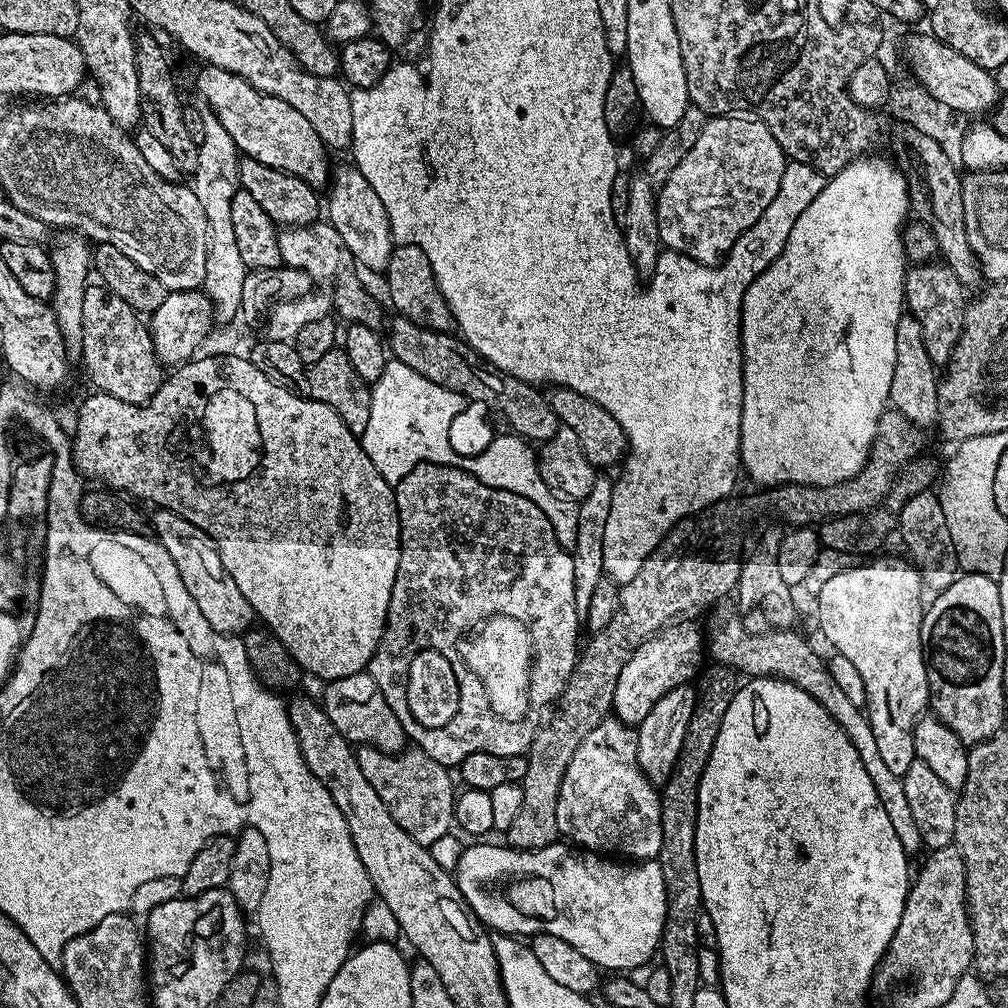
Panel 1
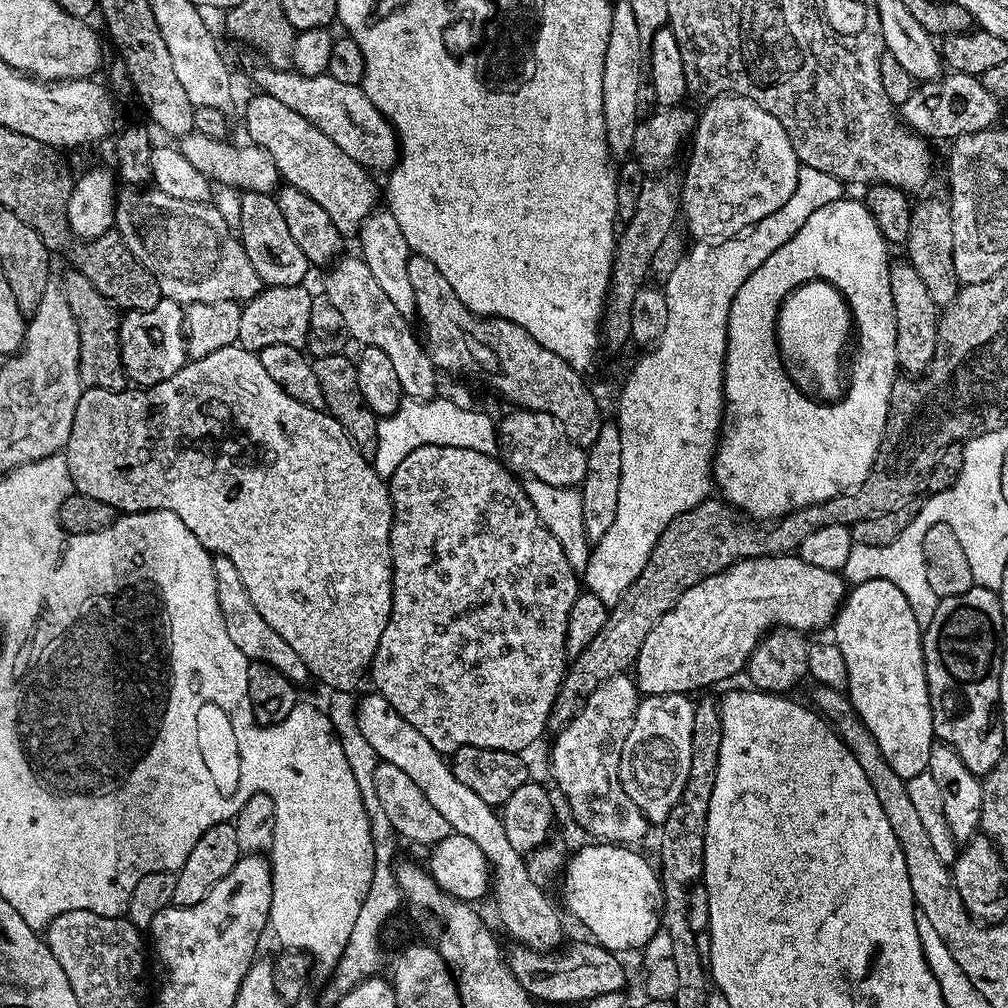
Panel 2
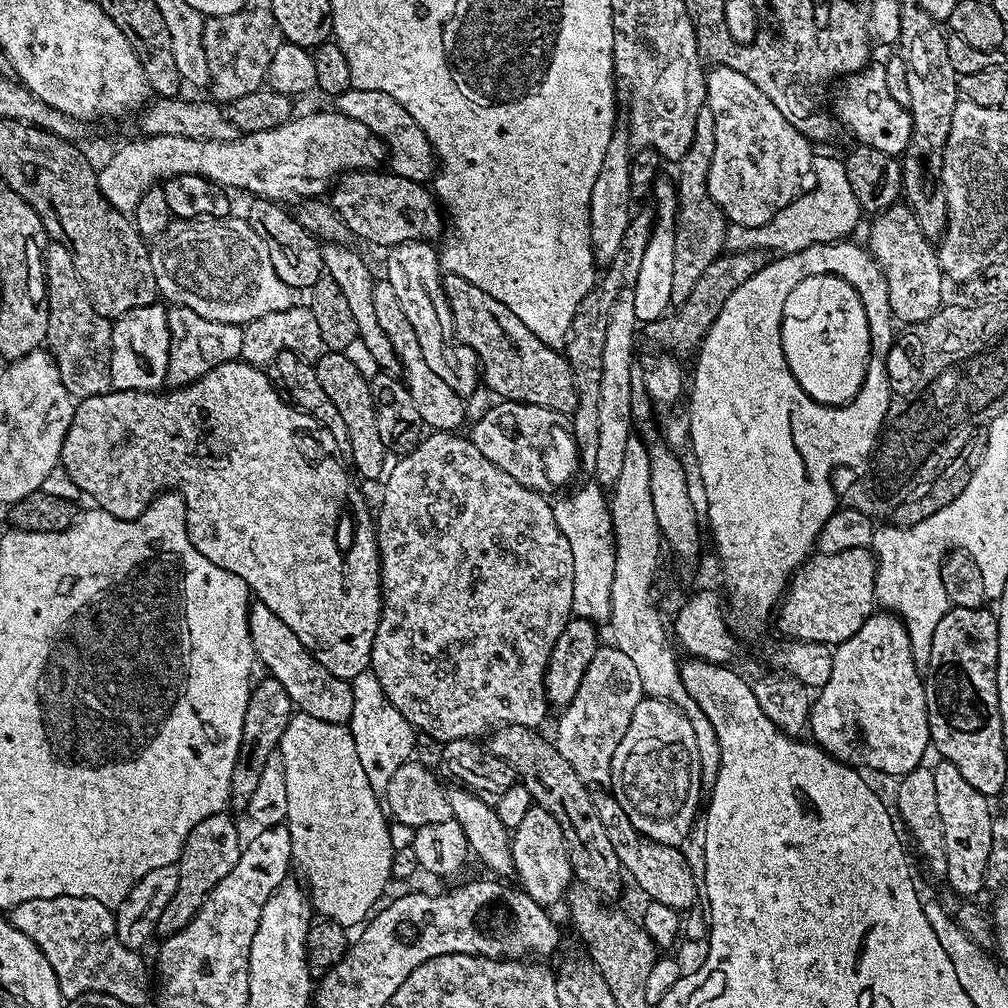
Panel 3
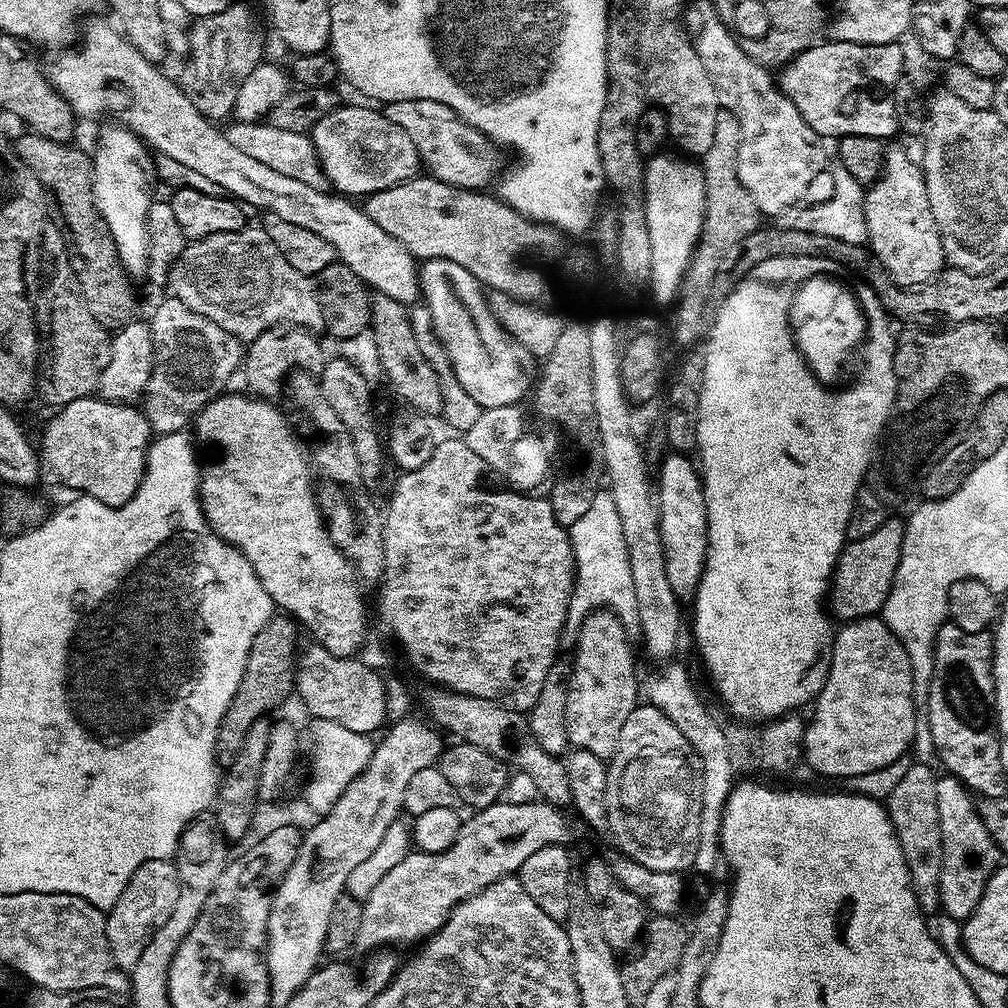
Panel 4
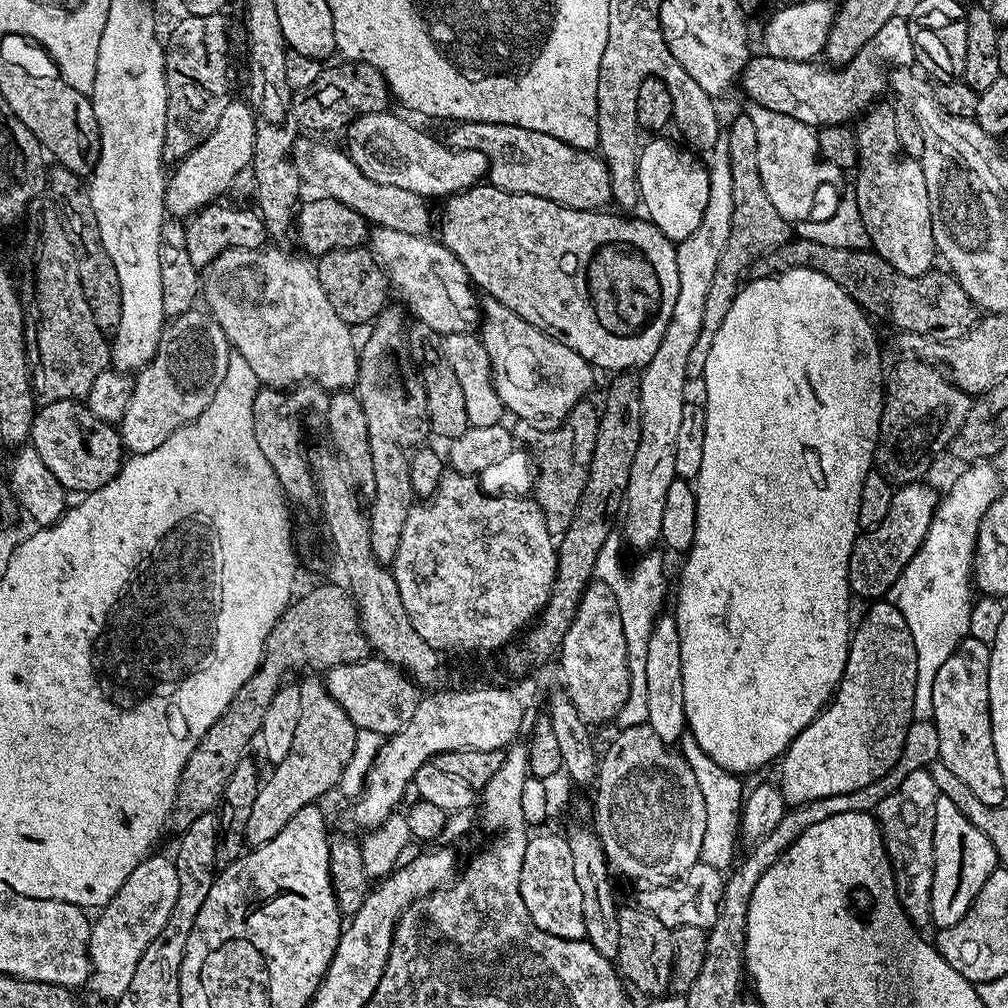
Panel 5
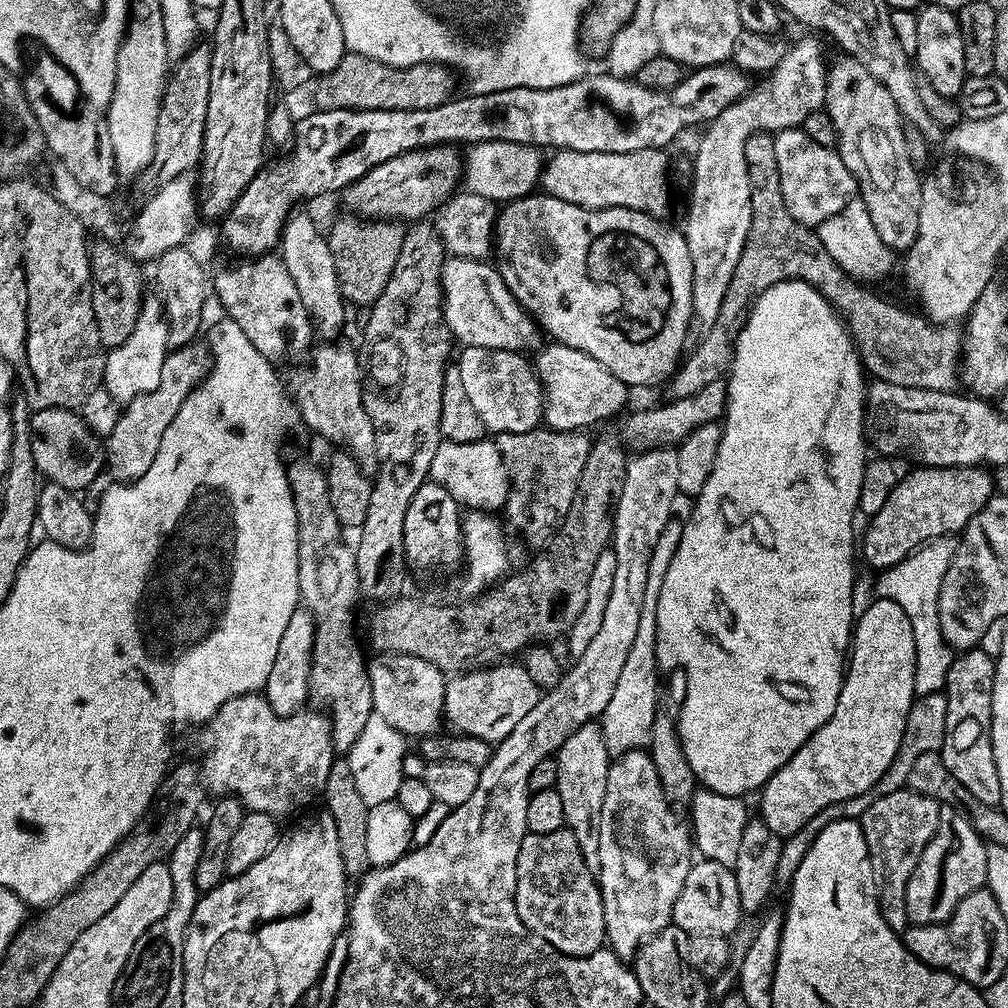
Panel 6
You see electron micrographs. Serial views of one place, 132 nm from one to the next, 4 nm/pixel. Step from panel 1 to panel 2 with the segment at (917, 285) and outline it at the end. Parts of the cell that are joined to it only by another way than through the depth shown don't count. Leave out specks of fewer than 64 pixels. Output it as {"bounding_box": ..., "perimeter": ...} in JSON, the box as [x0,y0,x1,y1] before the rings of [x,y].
{"bounding_box":[906,195,962,306],"perimeter":[[[925,195],[925,200],[917,199],[912,205],[912,217],[910,218],[910,234],[906,245],[907,263],[914,266],[914,270],[922,282],[926,282],[926,288],[930,290],[930,296],[934,298],[937,306],[947,306],[956,300],[956,294],[962,285],[960,279],[956,277],[954,270],[954,222],[952,221],[952,206],[947,199],[939,200],[936,196]]]}

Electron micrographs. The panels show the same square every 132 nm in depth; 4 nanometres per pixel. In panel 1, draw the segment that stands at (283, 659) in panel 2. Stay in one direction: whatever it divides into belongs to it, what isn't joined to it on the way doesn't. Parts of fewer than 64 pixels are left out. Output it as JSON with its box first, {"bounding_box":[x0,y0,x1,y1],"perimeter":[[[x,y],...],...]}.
{"bounding_box":[150,508,257,634],"perimeter":[[[156,508],[150,516],[150,523],[155,539],[174,558],[174,566],[178,566],[178,578],[182,578],[182,586],[186,586],[186,591],[190,598],[194,598],[198,610],[202,610],[202,618],[210,622],[210,626],[216,632],[225,634],[240,634],[253,627],[257,614],[246,602],[246,597],[242,595],[242,590],[226,574],[226,566],[222,566],[222,558],[218,554],[216,547],[212,545],[212,539],[194,522],[186,522],[178,514],[174,514],[165,508]]]}

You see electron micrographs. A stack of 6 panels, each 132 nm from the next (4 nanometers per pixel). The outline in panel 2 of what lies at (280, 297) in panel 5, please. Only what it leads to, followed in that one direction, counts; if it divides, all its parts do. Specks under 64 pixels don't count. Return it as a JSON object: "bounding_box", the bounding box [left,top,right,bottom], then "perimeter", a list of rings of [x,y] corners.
{"bounding_box":[115,190,262,306],"perimeter":[[[124,190],[116,197],[115,231],[126,242],[126,246],[154,274],[160,287],[161,297],[177,300],[182,306],[194,302],[222,302],[235,300],[247,302],[254,299],[262,287],[258,270],[250,266],[244,245],[234,235],[233,225],[227,224],[211,203],[191,204],[178,198],[169,198],[155,190]]]}

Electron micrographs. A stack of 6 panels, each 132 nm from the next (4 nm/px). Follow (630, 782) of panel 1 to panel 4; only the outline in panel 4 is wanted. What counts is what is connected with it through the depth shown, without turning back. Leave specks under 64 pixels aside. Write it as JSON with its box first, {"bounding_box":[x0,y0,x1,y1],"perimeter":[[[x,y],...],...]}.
{"bounding_box":[566,608,638,762],"perimeter":[[[606,608],[589,611],[575,632],[576,657],[570,660],[572,677],[566,694],[568,743],[573,749],[590,751],[607,762],[618,746],[618,734],[622,734],[626,718],[630,718],[632,711],[638,707],[636,660],[632,657],[629,633],[618,617]]]}

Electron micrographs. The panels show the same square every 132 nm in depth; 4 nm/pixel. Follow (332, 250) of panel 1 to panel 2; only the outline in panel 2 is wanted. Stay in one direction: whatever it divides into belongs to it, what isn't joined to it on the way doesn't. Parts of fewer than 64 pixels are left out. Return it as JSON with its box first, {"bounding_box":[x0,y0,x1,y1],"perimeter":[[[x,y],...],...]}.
{"bounding_box":[323,255,438,399],"perimeter":[[[341,255],[327,269],[329,272],[324,280],[323,295],[330,302],[334,302],[334,306],[341,312],[342,319],[346,321],[348,335],[353,341],[361,340],[361,345],[377,348],[389,356],[407,399],[433,399],[437,395],[438,369],[428,357],[428,350],[418,339],[414,328],[412,333],[412,328],[408,325],[411,324],[409,317],[398,314],[394,302],[390,302],[390,297],[383,292],[382,286],[378,286],[374,274],[370,274],[370,266],[366,266],[366,262],[359,255],[348,255]]]}

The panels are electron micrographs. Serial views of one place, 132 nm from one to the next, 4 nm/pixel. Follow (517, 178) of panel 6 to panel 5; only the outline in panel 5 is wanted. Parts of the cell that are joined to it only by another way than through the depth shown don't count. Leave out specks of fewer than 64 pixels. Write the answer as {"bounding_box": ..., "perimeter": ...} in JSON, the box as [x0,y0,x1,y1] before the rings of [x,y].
{"bounding_box":[346,111,488,198],"perimeter":[[[395,111],[375,112],[359,116],[352,121],[346,129],[348,144],[346,151],[348,157],[374,182],[382,182],[382,186],[398,186],[402,190],[414,190],[414,194],[425,198],[440,196],[447,198],[456,195],[457,192],[465,192],[468,188],[481,183],[488,174],[488,159],[484,154],[478,154],[478,150],[458,150],[449,148],[447,143],[435,140],[428,132],[415,128],[408,120],[395,116]]]}

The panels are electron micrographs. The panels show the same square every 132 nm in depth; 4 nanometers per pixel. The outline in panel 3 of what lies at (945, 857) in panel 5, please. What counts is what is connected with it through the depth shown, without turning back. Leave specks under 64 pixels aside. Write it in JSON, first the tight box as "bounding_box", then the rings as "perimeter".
{"bounding_box":[932,758,994,896],"perimeter":[[[943,758],[937,761],[932,773],[938,794],[938,814],[942,814],[942,830],[946,834],[946,883],[960,896],[976,896],[984,888],[994,812],[988,809],[989,797],[974,790],[974,786],[962,778],[958,766]]]}

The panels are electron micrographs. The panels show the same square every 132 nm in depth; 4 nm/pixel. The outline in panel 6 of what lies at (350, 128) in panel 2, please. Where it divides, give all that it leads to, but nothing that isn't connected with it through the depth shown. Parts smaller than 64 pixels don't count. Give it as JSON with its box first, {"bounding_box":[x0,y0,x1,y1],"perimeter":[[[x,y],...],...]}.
{"bounding_box":[539,148,672,217],"perimeter":[[[561,148],[547,157],[540,174],[539,187],[547,195],[562,198],[574,206],[590,210],[625,208],[663,217],[672,204],[668,189],[668,155],[662,148],[634,150],[630,154],[613,152],[575,152]]]}

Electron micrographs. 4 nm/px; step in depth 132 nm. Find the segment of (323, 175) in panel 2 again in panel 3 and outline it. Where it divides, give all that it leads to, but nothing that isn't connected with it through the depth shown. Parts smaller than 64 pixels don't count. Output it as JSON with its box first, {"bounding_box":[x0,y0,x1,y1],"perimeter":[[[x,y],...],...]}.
{"bounding_box":[330,170,446,250],"perimeter":[[[353,170],[344,173],[331,189],[330,203],[351,235],[353,232],[360,240],[381,244],[384,250],[411,240],[435,241],[440,227],[446,224],[441,205],[431,187],[410,178],[393,176],[384,170]]]}

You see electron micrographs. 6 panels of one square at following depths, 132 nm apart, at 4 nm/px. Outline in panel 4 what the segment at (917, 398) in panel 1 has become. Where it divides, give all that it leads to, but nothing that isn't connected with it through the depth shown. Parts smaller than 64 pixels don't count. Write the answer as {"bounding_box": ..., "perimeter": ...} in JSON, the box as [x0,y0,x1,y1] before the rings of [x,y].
{"bounding_box":[864,147,946,289],"perimeter":[[[889,147],[885,151],[880,176],[864,194],[864,217],[868,235],[866,244],[875,263],[883,268],[900,287],[913,289],[921,284],[926,284],[945,267],[946,261],[938,226],[934,226],[934,214],[930,214],[930,198],[926,194],[924,169],[917,161],[915,164],[902,149]]]}

